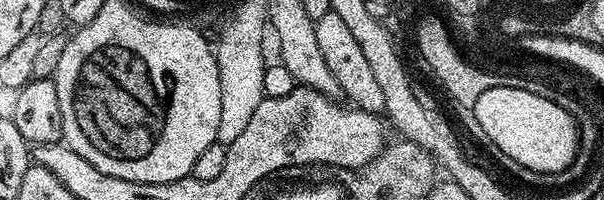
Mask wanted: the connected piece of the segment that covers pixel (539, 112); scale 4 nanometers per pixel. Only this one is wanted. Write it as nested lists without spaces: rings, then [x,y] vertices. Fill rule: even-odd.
[[[495,86],[480,95],[471,110],[487,138],[515,162],[540,172],[563,170],[577,157],[579,129],[573,116],[553,101],[525,89]]]

